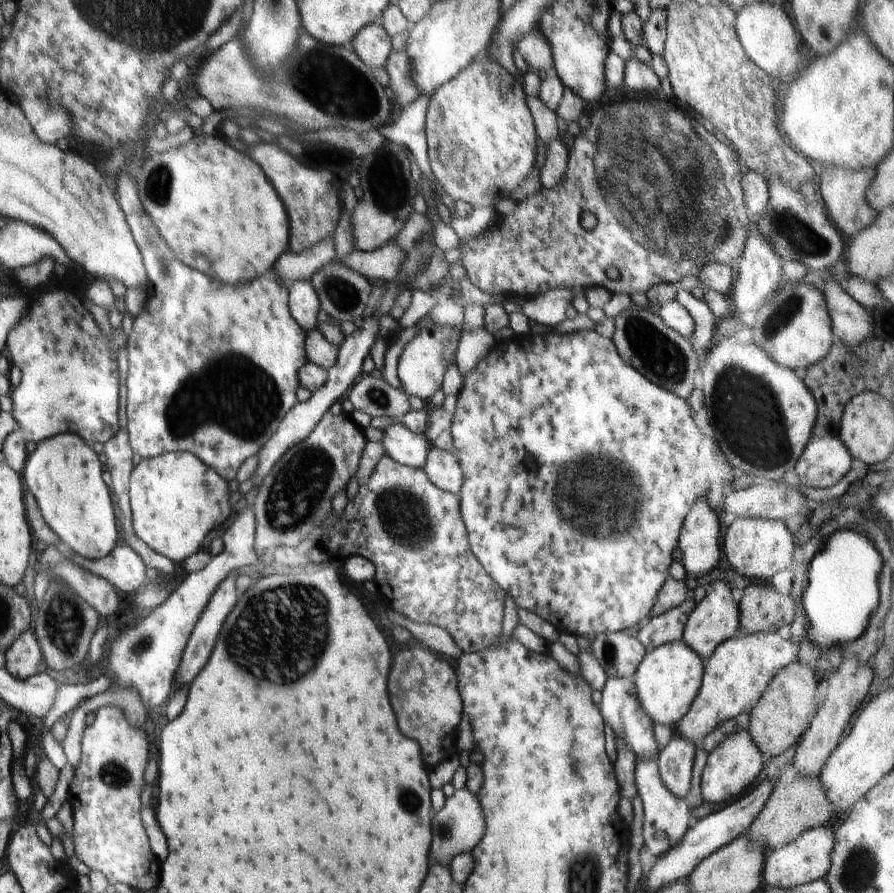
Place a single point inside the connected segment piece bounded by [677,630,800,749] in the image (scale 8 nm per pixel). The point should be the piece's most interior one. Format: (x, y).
(735, 676)

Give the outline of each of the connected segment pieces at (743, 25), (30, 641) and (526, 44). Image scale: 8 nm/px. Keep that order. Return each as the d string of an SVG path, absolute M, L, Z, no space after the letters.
M752 2L740 8L735 14L736 33L748 60L754 62L775 81L776 78L784 78L784 76L788 80L796 78L803 67L798 50L802 45L802 38L782 6Z
M22 632L11 648L5 653L5 669L20 678L26 680L38 672L38 662L42 664L42 654L40 654L39 642L36 642L34 634Z
M540 30L524 34L518 40L516 49L532 70L546 72L547 74L555 70L552 48L550 48L546 36Z

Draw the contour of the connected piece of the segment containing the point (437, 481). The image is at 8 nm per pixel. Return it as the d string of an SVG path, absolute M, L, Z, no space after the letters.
M432 446L428 460L422 469L437 488L456 496L459 495L462 490L463 475L460 464L452 451L446 452Z

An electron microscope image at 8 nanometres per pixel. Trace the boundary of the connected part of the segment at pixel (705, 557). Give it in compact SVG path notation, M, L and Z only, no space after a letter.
M702 496L698 498L690 512L686 516L680 535L679 535L679 547L682 552L682 566L686 570L686 576L697 576L701 580L707 580L712 576L712 572L717 568L718 562L720 562L720 532L722 532L722 526L720 524L718 514L716 510L711 508L708 498Z

